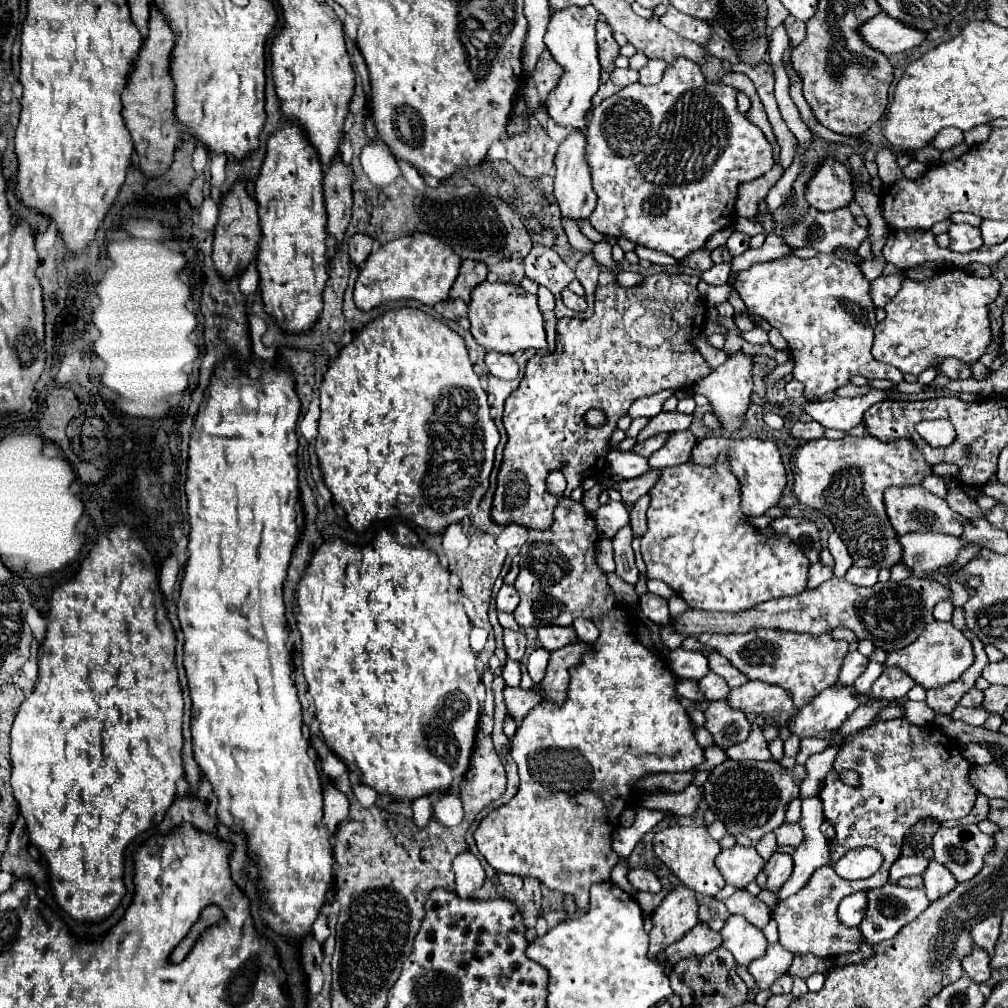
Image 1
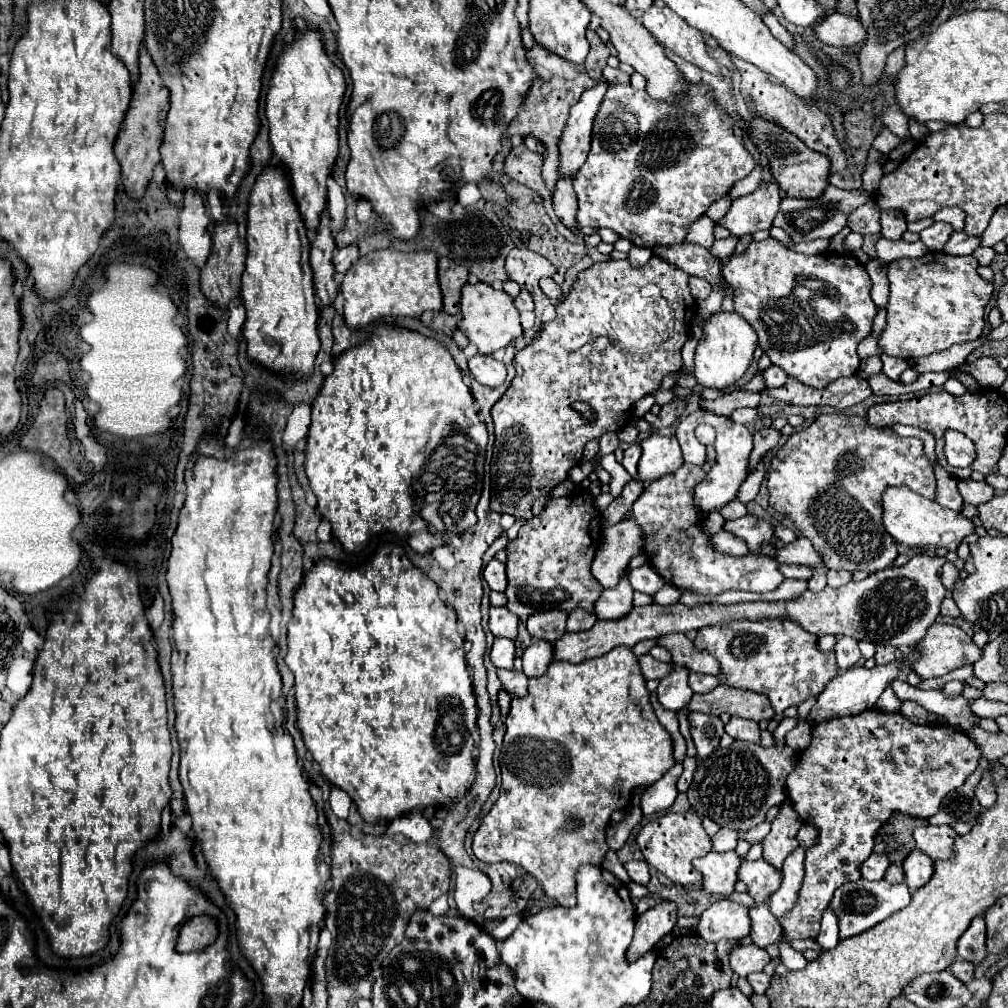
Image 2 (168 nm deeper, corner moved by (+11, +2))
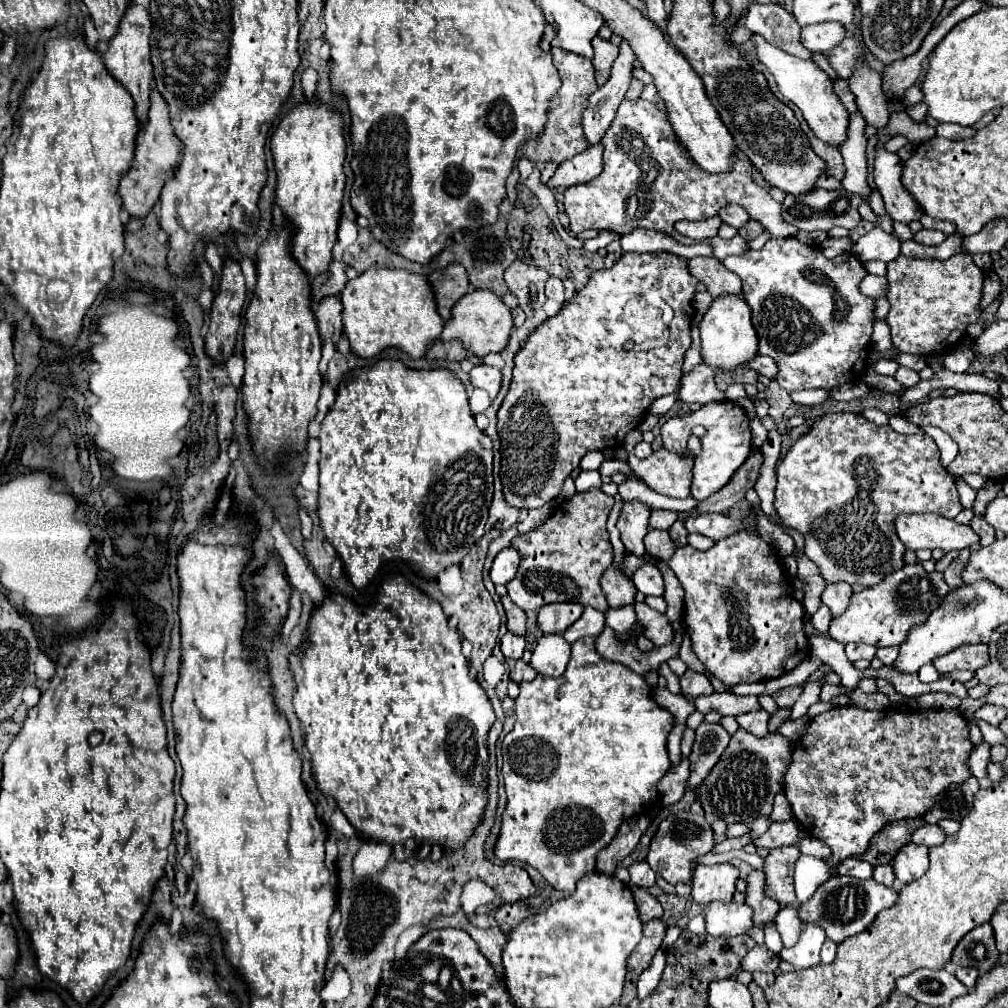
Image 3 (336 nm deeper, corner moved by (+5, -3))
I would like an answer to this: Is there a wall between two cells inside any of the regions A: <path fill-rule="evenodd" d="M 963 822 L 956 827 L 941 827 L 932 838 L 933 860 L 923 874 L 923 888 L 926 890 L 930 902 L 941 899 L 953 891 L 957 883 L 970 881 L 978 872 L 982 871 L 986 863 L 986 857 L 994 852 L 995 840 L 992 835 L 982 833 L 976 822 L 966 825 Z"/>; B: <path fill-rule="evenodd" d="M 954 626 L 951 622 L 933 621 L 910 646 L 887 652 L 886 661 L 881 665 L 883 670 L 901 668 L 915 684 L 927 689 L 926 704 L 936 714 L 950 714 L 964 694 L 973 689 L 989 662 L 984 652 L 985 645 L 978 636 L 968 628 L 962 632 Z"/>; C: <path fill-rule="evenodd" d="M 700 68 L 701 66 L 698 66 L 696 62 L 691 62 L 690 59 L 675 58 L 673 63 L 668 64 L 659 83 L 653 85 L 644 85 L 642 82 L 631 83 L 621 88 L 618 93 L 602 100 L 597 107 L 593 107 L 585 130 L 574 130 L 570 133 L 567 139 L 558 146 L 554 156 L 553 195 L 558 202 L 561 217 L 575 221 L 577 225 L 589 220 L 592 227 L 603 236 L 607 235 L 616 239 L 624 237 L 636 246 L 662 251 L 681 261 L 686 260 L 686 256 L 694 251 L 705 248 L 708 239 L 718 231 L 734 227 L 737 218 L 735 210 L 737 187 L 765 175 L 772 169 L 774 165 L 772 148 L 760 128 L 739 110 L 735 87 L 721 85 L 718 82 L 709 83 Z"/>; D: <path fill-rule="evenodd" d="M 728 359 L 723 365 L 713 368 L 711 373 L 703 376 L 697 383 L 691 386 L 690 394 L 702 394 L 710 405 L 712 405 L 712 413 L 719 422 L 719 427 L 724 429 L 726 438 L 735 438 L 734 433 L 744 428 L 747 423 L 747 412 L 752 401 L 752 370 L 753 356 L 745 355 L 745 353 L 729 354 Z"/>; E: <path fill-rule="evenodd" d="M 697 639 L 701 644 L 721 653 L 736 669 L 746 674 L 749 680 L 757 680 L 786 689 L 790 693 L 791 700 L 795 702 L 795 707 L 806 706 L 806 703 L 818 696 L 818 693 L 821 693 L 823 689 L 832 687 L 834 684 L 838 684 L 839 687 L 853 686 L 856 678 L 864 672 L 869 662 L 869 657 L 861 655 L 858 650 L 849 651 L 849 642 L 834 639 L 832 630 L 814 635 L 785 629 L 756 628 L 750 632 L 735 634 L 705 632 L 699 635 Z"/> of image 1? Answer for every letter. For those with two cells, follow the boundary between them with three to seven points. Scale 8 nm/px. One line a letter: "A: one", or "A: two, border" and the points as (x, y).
A: two, border (933, 860), (939, 862), (957, 882)
B: two, border (963, 632), (972, 645), (972, 662), (958, 678), (942, 686), (927, 690)
C: two, border (585, 130), (584, 160), (596, 197), (589, 219)
D: one
E: two, border (849, 652), (841, 662), (835, 678), (836, 683)

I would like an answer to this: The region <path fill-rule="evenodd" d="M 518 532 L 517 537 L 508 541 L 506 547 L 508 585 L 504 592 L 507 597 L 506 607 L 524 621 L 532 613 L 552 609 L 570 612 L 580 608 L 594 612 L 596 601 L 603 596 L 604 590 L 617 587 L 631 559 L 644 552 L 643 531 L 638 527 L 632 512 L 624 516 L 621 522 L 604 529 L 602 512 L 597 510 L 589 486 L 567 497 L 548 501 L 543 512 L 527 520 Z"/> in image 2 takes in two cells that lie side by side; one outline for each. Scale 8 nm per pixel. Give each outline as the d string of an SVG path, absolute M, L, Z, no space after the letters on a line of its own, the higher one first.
M585 486L581 490L577 490L577 493L567 497L548 501L543 512L527 520L525 525L519 529L517 537L508 541L509 544L506 547L508 585L504 591L507 597L506 607L524 621L532 613L552 609L570 612L580 608L587 612L594 612L596 601L604 594L604 587L599 584L590 570L603 529L602 512L597 510L595 498L591 494L589 486Z
M629 512L621 522L602 530L590 571L604 590L617 587L631 559L643 552L643 531Z

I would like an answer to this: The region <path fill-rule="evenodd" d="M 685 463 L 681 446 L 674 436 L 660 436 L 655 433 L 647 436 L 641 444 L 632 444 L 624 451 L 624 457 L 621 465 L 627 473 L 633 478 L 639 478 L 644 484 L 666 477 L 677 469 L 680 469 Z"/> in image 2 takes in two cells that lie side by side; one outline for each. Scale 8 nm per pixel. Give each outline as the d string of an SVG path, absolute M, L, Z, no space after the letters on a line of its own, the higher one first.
M653 433L640 445L642 453L637 467L637 478L644 484L672 474L685 463L677 437Z
M632 444L627 447L624 451L624 457L621 465L623 465L624 469L626 469L627 473L633 478L638 476L638 462L641 458L642 447L640 444Z

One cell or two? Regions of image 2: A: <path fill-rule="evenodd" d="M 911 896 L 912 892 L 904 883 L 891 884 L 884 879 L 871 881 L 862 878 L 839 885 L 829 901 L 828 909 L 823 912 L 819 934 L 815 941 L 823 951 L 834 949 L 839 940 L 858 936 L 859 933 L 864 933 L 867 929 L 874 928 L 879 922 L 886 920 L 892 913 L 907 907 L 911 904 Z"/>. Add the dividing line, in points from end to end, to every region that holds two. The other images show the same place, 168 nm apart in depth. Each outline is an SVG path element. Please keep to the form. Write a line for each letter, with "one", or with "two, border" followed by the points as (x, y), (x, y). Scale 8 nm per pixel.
A: two, border (828, 908), (837, 918), (838, 937), (840, 939)

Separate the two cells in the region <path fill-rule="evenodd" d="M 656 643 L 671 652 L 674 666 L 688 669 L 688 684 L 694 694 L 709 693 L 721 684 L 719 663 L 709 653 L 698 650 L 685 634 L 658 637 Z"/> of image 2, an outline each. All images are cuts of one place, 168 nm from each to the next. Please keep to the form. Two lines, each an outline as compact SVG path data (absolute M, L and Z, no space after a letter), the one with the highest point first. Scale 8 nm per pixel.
M683 633L658 637L657 645L666 647L672 656L672 664L688 669L689 672L720 676L719 663L716 659L694 646Z
M690 672L688 684L694 694L709 693L709 691L721 684L721 676Z

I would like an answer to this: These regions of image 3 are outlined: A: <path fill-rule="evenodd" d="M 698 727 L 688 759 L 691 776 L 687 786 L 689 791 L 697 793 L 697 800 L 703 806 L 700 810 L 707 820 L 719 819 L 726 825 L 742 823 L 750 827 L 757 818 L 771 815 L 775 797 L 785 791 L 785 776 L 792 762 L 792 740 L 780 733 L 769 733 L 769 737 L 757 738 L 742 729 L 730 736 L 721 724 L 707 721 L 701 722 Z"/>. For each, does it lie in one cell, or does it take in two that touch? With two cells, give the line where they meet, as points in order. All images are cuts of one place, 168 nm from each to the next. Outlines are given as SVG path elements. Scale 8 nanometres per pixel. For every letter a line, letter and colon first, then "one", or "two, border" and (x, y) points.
A: two, border (731, 736), (724, 751), (694, 791)

